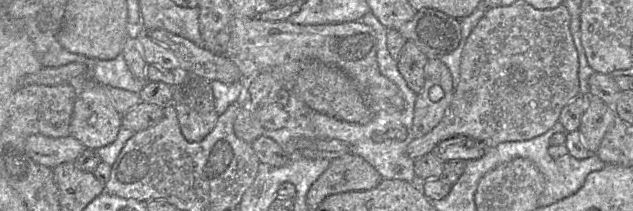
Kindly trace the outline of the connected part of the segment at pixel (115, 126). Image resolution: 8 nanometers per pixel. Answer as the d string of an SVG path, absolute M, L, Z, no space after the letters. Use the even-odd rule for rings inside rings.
M92 84L78 94L70 135L86 148L97 150L113 143L121 127L122 116L114 108L104 85Z

